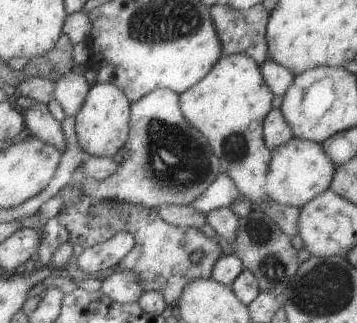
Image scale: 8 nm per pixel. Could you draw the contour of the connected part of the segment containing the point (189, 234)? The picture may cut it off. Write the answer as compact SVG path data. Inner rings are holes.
M83 194L79 195L76 201L67 201L57 214L57 218L70 233L68 242L73 246L74 254L65 268L67 269L67 277L76 284L85 281L85 279L103 281L119 271L133 272L138 275L145 292L160 293L167 304L175 305L184 288L190 282L212 277L212 267L217 258L222 255L221 248L215 238L206 237L197 228L165 223L157 210L145 206ZM125 231L131 232L136 237L136 244L115 267L110 267L101 273L85 273L79 267L79 257L87 248L105 243ZM197 250L203 252L203 258L197 265L194 265L189 261L189 255Z

